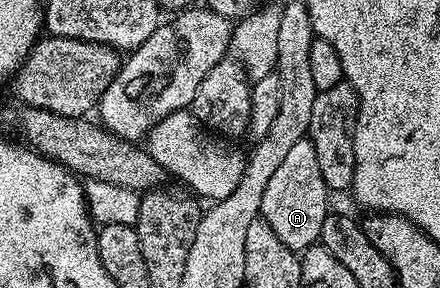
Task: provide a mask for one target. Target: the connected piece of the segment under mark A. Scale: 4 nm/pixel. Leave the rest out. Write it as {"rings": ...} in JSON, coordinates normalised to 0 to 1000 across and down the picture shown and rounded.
{"rings":[[[693,479],[680,486],[670,507],[659,507],[650,549],[614,615],[605,663],[595,670],[589,760],[600,764],[614,785],[614,799],[623,799],[623,813],[632,819],[632,840],[641,840],[664,875],[686,882],[725,837],[732,813],[732,771],[741,771],[750,733],[745,691],[750,691],[750,670],[741,632],[732,632],[732,590],[723,590],[723,542],[714,535],[707,486]]]}

